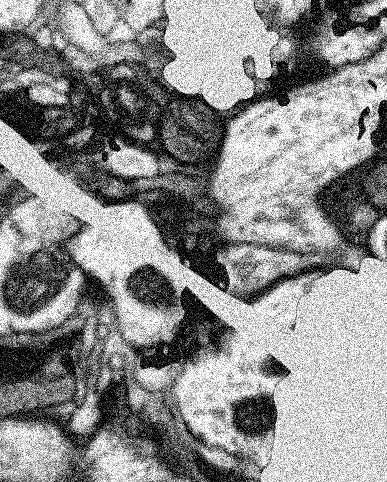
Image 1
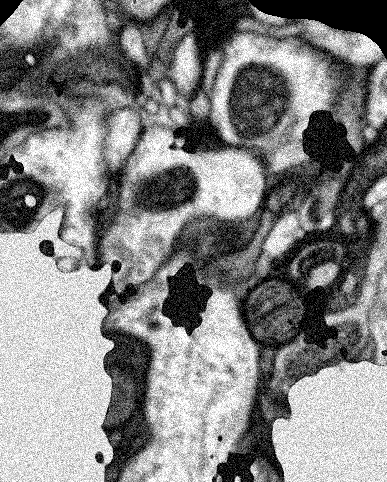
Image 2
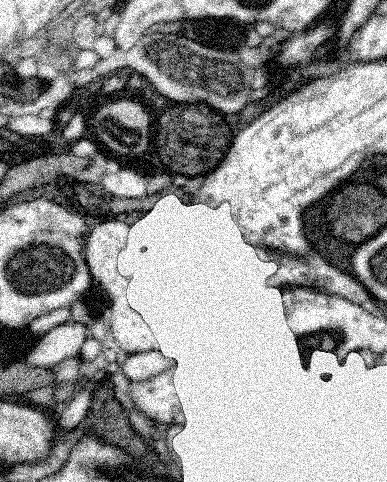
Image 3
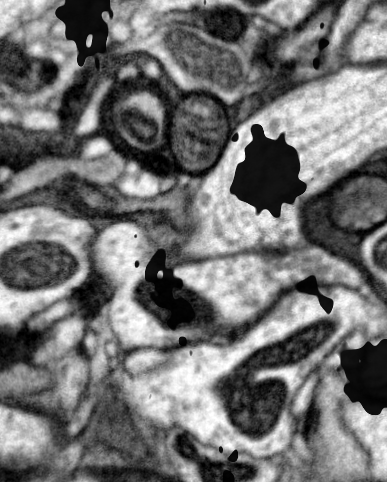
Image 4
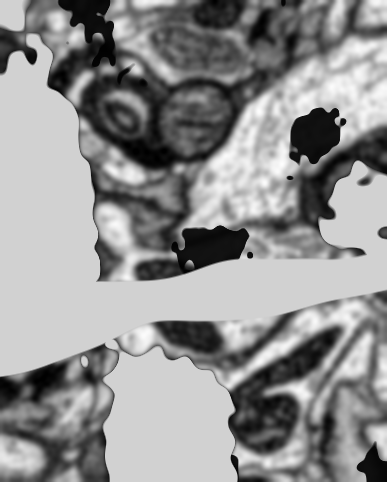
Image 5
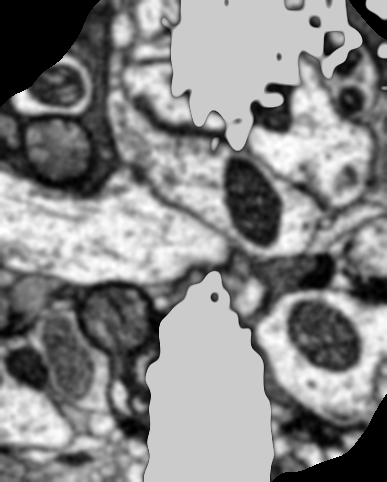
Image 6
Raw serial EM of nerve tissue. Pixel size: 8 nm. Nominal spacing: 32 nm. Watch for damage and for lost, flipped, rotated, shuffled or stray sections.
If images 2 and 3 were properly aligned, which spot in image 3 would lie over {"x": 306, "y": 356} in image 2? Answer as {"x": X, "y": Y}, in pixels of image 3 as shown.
{"x": 212, "y": 82}

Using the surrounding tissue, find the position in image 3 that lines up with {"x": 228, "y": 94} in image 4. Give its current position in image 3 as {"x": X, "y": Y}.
{"x": 228, "y": 103}

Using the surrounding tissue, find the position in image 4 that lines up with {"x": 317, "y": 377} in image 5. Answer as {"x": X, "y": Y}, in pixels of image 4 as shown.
{"x": 307, "y": 365}

